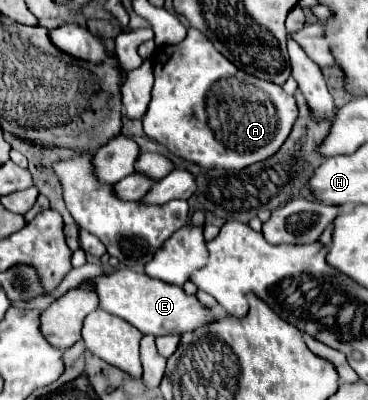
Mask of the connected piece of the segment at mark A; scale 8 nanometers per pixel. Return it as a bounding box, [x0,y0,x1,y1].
[143,27,297,169]

